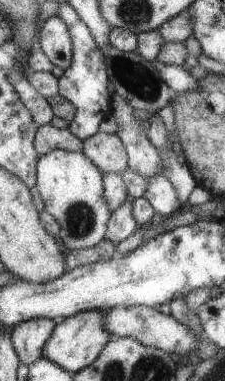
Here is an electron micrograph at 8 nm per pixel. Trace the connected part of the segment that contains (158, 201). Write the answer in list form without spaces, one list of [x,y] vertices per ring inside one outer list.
[[[164,174],[150,179],[150,186],[145,196],[151,200],[158,214],[163,217],[172,217],[189,206],[181,203],[173,181]]]

